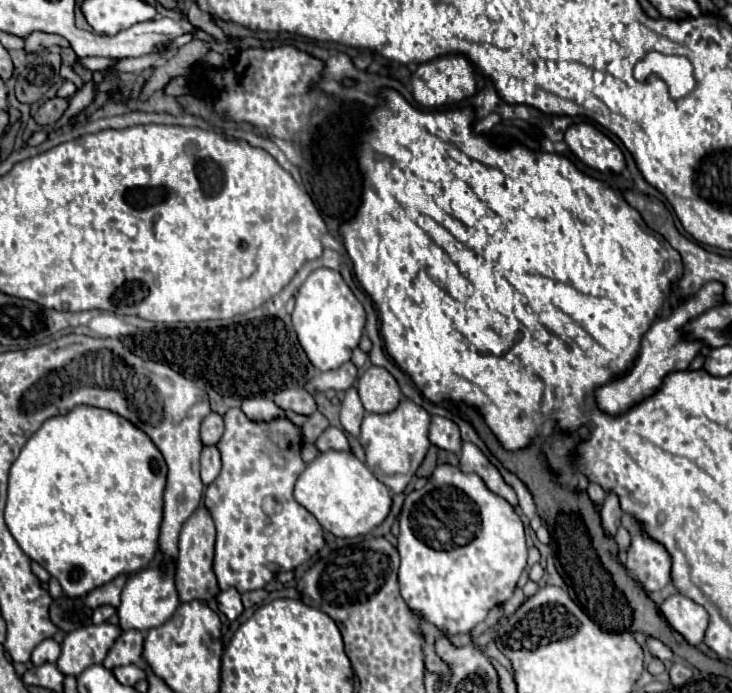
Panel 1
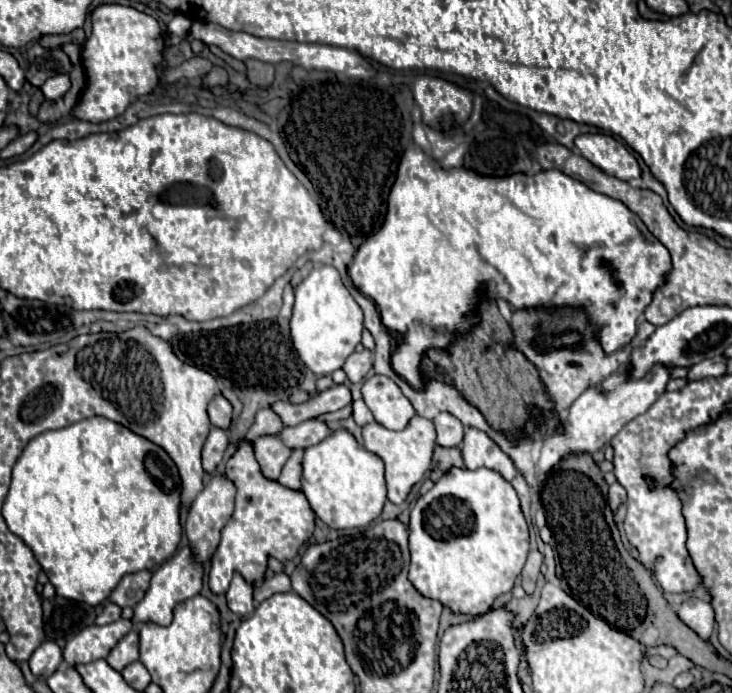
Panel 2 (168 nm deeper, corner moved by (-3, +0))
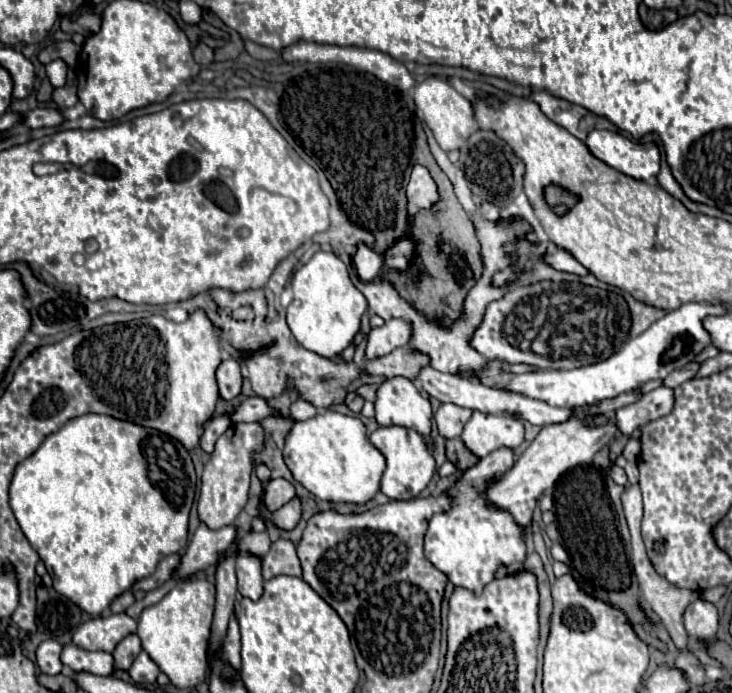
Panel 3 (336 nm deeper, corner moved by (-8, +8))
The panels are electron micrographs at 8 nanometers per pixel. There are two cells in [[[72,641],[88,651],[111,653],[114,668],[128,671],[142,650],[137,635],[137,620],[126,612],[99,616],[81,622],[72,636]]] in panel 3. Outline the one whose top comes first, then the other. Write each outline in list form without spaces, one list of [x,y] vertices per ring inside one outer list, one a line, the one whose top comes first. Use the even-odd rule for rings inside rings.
[[[126,612],[99,616],[81,622],[72,636],[72,641],[88,651],[114,652],[124,637],[137,634],[137,620]]]
[[[137,634],[124,637],[112,652],[114,668],[120,671],[128,671],[141,651],[143,650]]]

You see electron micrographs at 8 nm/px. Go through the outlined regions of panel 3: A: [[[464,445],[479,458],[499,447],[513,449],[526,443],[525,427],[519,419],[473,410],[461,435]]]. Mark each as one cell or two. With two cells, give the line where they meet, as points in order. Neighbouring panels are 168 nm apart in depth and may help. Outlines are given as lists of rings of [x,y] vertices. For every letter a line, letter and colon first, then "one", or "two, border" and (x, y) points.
A: one

